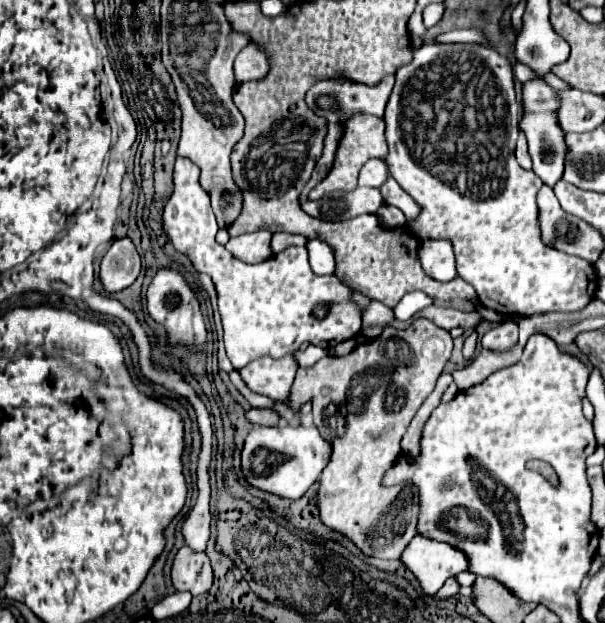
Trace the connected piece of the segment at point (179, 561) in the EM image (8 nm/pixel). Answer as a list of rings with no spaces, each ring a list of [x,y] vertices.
[[[187,546],[179,548],[171,566],[171,582],[175,590],[187,590],[193,596],[205,594],[213,582],[207,554],[191,552]]]

